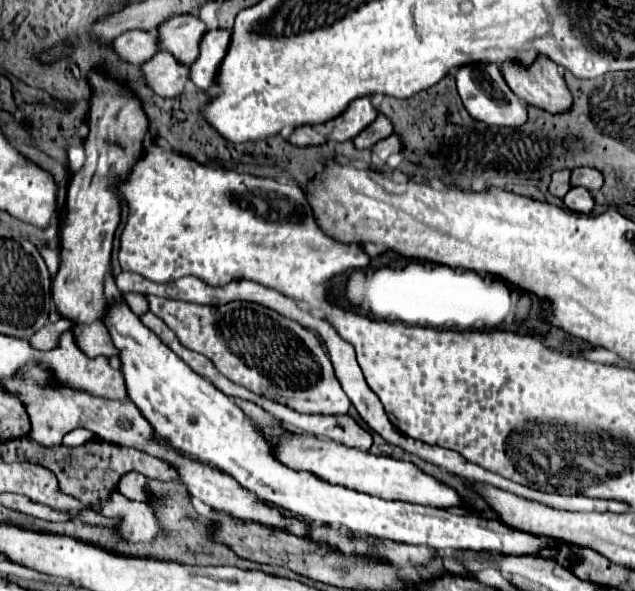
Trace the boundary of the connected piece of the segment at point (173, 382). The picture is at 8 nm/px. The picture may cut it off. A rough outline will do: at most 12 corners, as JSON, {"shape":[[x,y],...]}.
{"shape":[[140,322],[106,326],[152,424],[262,500],[362,538],[534,556],[552,538],[388,502],[274,460]]}

